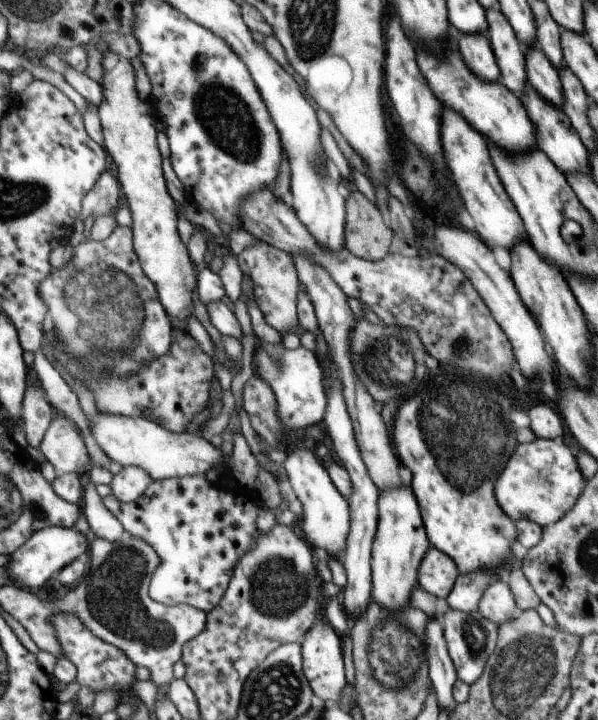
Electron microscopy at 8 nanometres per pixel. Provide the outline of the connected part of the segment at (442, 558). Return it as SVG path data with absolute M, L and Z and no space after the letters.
M431 549L419 565L419 587L439 598L445 598L458 578L457 564L450 555Z

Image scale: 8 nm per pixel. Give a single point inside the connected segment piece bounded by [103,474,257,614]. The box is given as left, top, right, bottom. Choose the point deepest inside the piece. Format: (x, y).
(200, 534)

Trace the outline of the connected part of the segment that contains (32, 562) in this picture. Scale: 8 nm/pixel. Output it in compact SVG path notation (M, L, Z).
M52 526L36 532L19 550L11 555L7 570L12 576L12 584L24 589L35 590L51 582L57 572L60 573L79 556L83 556L91 546L91 539L79 530L71 527Z

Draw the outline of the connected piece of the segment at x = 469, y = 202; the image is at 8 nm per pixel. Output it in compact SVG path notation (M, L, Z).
M443 108L440 122L439 140L445 168L464 202L465 211L472 218L471 230L483 243L493 242L495 246L508 251L521 238L521 241L527 241L528 236L522 219L498 177L485 137L475 132L451 108Z

